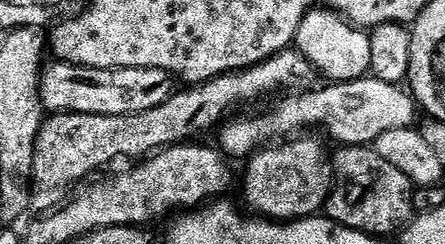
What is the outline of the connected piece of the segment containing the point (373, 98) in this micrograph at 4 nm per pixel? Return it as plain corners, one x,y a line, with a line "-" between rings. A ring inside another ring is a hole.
371,76
360,78
357,81
331,83
325,85
326,88
316,88
311,91
305,91
302,94
289,95
281,97
274,105
272,112
254,118
235,118
229,119
220,129
219,149
231,159
245,159
254,154
262,145
271,143
275,140
282,140
303,133
304,128
322,128
325,135
331,140
334,139
342,146
362,146
371,145
383,134
383,132
393,131
397,128
411,129
417,122
418,107
412,96
400,86
386,84

